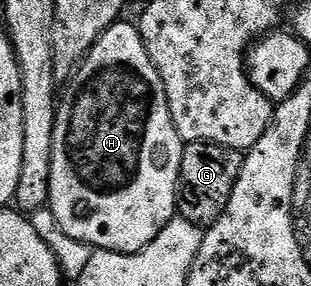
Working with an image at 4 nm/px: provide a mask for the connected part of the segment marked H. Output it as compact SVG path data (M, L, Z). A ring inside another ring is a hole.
M117 21L98 37L59 96L48 207L70 238L89 243L92 249L129 255L146 249L177 214L176 186L186 144L174 129L162 77L146 53L139 26L124 22Z

